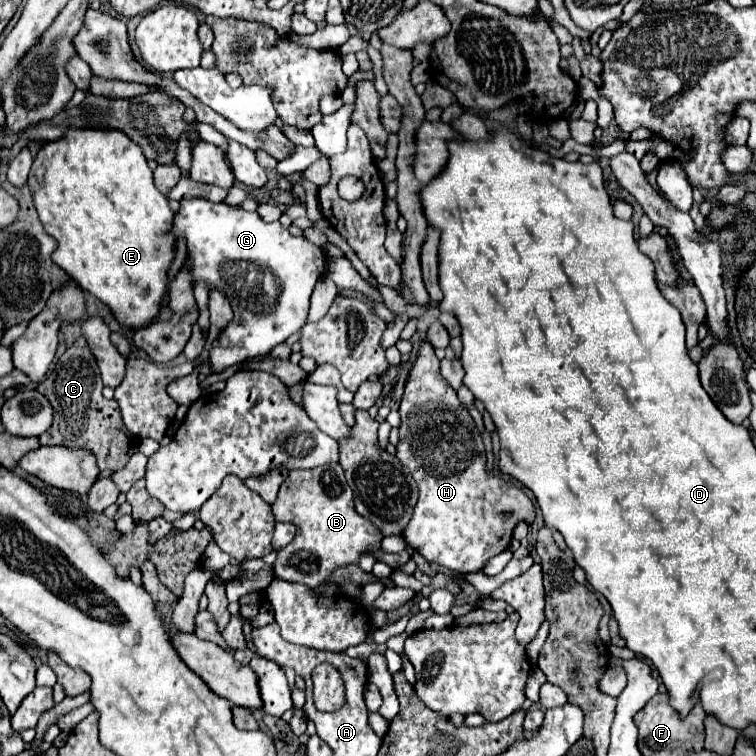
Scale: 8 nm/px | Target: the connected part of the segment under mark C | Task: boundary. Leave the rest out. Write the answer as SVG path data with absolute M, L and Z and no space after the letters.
M79 337L55 363L55 369L37 385L37 391L47 397L53 407L53 425L39 435L41 445L63 445L69 449L87 449L95 455L97 467L101 471L111 469L119 471L131 459L131 443L133 453L139 451L137 439L131 441L127 433L117 401L109 401L101 395L103 383L95 363L95 357L87 349L83 337Z

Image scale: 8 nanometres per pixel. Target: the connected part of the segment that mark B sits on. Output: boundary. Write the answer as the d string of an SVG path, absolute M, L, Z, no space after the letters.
M339 463L289 471L275 503L271 505L271 511L277 521L287 521L297 527L297 537L287 547L277 551L273 571L279 579L303 583L307 587L319 587L331 577L337 567L357 563L359 555L367 549L375 553L377 561L385 561L389 567L403 565L409 559L405 551L401 559L391 553L381 553L379 545L383 535L371 521L367 521L355 511L353 493L345 481Z

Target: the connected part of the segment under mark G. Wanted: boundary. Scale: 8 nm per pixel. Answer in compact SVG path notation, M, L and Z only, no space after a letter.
M203 197L183 199L173 219L175 221L171 227L171 235L175 239L185 239L191 281L205 281L209 289L221 291L233 305L239 305L237 320L232 320L213 341L213 349L209 353L211 371L223 371L249 357L267 355L275 345L283 343L289 335L297 333L307 323L309 297L315 283L325 275L327 263L323 251L317 245L309 243L305 237L293 237L287 229L281 227L279 221L265 223L257 213L249 213L241 207L229 207L225 203L213 203Z

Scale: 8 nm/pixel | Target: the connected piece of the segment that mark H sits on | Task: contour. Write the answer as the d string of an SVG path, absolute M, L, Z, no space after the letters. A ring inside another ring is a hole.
M421 341L417 359L409 369L399 413L401 439L397 445L397 459L411 471L411 477L415 479L419 489L419 499L413 509L413 517L403 531L405 541L409 541L413 549L419 551L427 561L437 561L449 571L457 571L463 575L481 571L491 557L509 549L513 527L519 521L531 523L535 519L535 507L531 499L519 487L515 487L515 483L505 481L503 477L485 469L487 457L483 439L479 437L479 431L469 411L459 403L457 393L451 389L451 385L447 385L447 381L443 381L439 373L439 359L435 357L429 341ZM503 511L511 511L511 519L501 519Z

